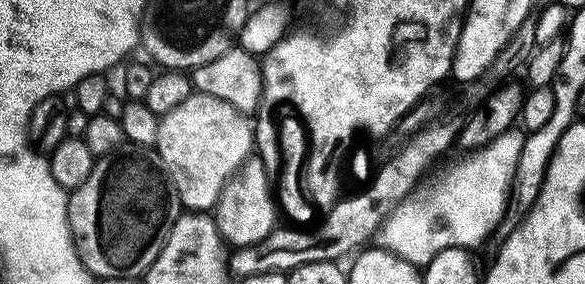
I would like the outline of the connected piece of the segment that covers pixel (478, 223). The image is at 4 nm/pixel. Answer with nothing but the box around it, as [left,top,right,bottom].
[381,132,524,267]

